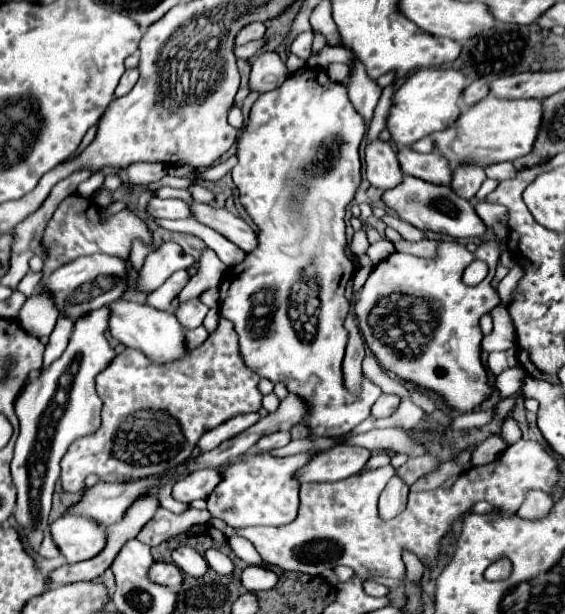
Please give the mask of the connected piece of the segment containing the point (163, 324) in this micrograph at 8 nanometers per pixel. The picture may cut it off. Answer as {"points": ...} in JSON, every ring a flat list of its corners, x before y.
{"points":[[126,299,114,301,110,305,110,309,112,309,112,317,110,317,112,337,116,337,126,347,140,349,154,365,162,367,162,365,168,365,168,363,176,363,184,355,190,353,184,327,180,325,180,321,176,319,174,313,158,311,158,309,152,309,148,305,138,305,138,303,132,303,132,301,126,301]]}

